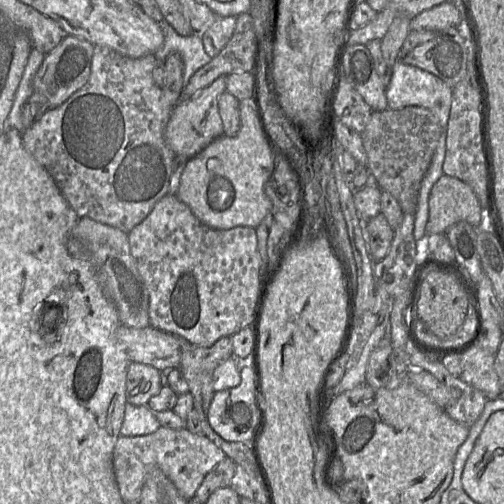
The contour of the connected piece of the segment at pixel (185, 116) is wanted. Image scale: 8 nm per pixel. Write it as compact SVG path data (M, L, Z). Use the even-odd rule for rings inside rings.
M219 76L195 96L182 98L173 108L164 130L164 138L176 155L183 155L190 159L224 134L223 123L219 114L218 98L226 91L226 76Z

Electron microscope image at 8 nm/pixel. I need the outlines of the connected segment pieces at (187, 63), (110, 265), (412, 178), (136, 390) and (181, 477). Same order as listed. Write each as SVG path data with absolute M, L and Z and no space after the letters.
M164 19L158 22L163 35L163 44L155 51L157 61L165 61L171 53L180 54L183 64L183 86L192 75L212 59L206 52L201 39L201 33L183 36L175 31Z
M80 217L68 234L66 247L71 256L88 262L94 268L105 296L117 310L121 325L129 328L145 328L149 326L149 295L138 272L135 260L131 255L128 233L97 222L89 217Z
M407 106L399 110L387 108L382 112L372 112L366 128L361 133L370 173L374 175L381 190L389 192L398 201L404 214L416 213L420 185L430 166L441 134L442 127L437 118L421 106Z
M130 362L126 375L126 400L128 403L141 406L159 393L160 371L156 368L137 362Z
M160 426L148 435L118 437L113 450L114 477L124 503L138 502L147 472L150 467L157 466L174 484L180 496L191 502L204 477L225 457L225 453L204 435L193 434L186 428Z

